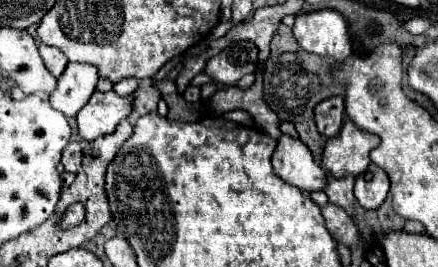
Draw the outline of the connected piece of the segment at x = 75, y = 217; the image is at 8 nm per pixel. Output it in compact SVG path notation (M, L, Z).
M73 204L73 208L71 210L67 210L65 212L65 216L63 216L63 220L61 220L61 226L63 228L71 228L71 226L75 226L77 222L81 222L83 220L83 216L85 216L85 210L83 210L83 204Z

